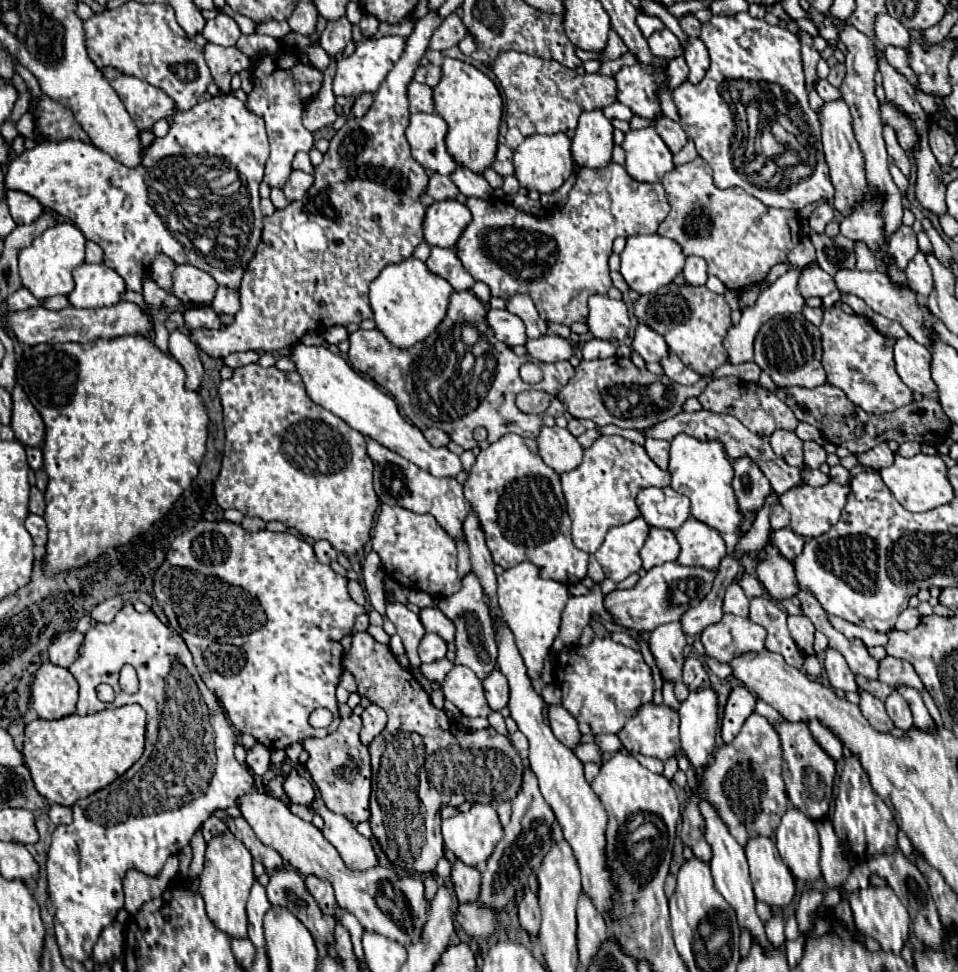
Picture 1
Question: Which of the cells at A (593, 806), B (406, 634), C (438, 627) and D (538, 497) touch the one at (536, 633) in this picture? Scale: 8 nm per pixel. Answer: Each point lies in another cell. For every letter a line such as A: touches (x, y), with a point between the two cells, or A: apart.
A: touches (516, 644)
B: apart
C: apart
D: touches (539, 571)

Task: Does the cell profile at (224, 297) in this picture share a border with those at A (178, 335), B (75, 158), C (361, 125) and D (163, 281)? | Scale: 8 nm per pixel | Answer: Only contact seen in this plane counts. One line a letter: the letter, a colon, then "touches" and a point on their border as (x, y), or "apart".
A: apart
B: touches (228, 286)
C: touches (239, 301)
D: apart

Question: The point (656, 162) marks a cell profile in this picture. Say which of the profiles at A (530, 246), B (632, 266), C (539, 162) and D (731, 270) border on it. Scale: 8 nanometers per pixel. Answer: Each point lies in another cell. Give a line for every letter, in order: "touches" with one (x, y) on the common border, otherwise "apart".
A: touches (638, 179)
B: apart
C: apart
D: touches (666, 173)

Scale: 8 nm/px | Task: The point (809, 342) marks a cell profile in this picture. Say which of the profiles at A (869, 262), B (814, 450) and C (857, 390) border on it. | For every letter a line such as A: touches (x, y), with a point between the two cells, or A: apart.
A: apart
B: apart
C: touches (821, 355)

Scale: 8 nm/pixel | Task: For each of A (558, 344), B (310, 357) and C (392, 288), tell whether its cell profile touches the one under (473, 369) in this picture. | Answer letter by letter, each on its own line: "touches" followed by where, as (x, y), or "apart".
A: touches (551, 362)
B: touches (386, 392)
C: touches (422, 339)

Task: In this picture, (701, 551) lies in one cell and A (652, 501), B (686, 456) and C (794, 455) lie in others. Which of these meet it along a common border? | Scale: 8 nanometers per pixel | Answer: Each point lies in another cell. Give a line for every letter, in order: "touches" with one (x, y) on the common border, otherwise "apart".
A: touches (681, 524)
B: touches (705, 523)
C: apart

